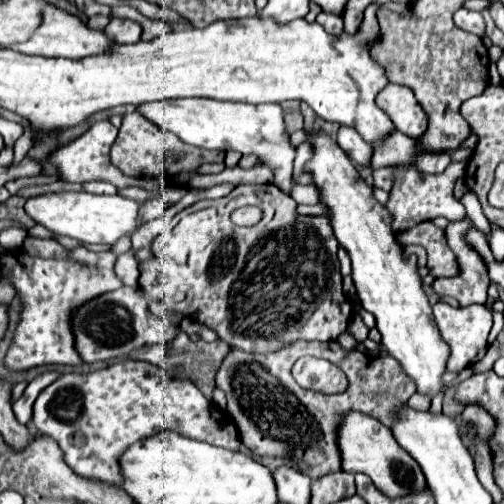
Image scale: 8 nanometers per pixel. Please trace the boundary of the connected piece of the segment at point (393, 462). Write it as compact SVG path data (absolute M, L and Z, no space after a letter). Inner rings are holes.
M347 412L345 422L339 426L339 446L341 446L341 464L345 472L361 472L367 474L373 484L389 498L401 498L409 492L421 492L427 486L425 474L421 466L415 462L409 452L405 452L397 440L393 438L391 430L383 426L379 420L361 414L361 412Z

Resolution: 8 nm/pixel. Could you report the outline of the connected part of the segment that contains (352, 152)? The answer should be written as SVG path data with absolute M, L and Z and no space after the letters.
M341 126L339 136L337 136L337 144L343 148L343 152L349 156L349 160L355 166L371 168L373 148L355 130L349 130L349 126Z

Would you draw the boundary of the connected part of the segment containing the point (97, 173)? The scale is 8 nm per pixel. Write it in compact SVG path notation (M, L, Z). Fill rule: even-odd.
M95 120L87 132L83 132L81 136L77 136L75 140L59 146L55 152L51 152L49 162L57 168L59 178L65 182L89 182L89 180L105 180L105 182L113 182L121 188L127 186L143 186L149 190L157 190L161 184L159 180L141 180L141 178L125 178L111 162L109 162L109 148L117 138L117 128L107 122L107 120Z

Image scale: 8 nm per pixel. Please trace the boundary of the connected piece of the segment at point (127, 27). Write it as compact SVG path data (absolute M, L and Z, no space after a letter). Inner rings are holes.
M113 18L107 24L105 34L109 36L111 42L117 42L117 44L135 44L141 38L141 26L137 22L131 22L131 20Z

